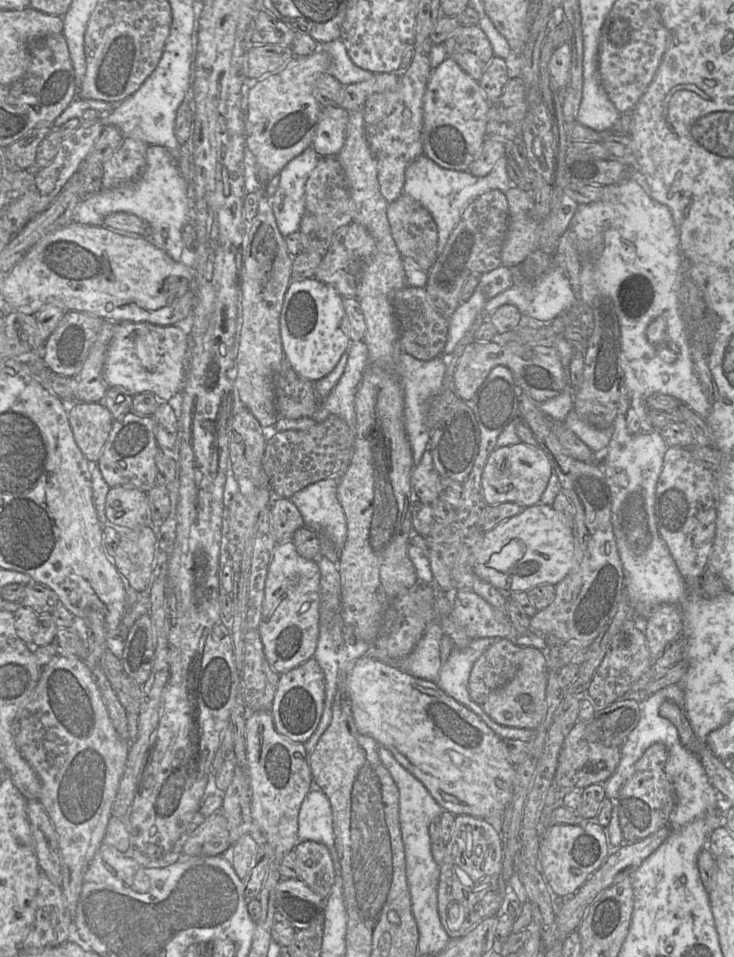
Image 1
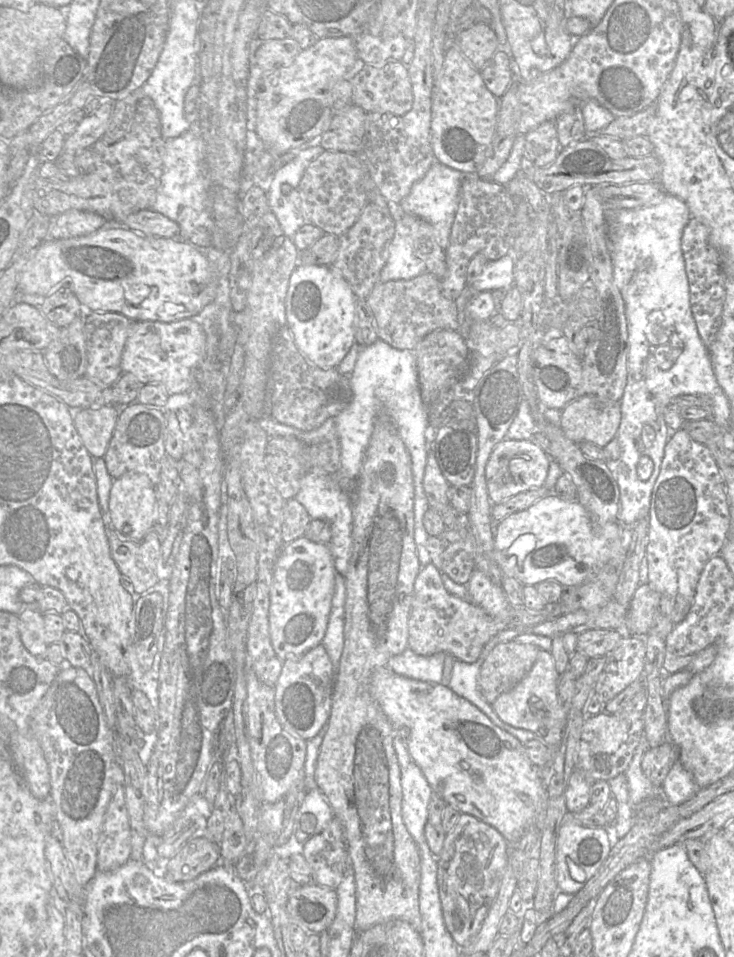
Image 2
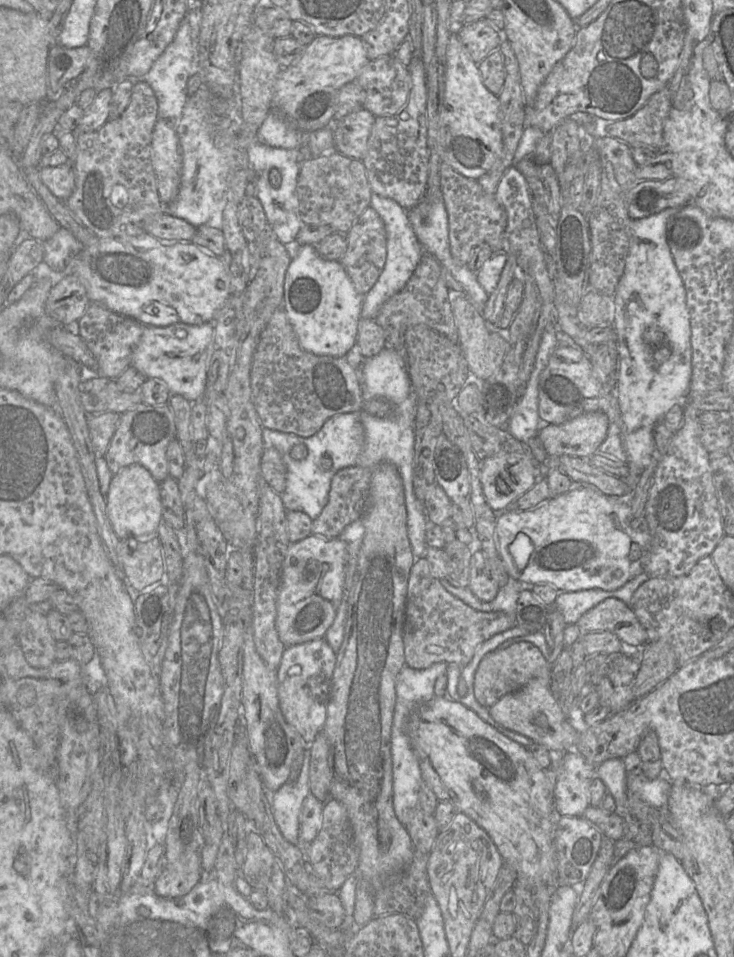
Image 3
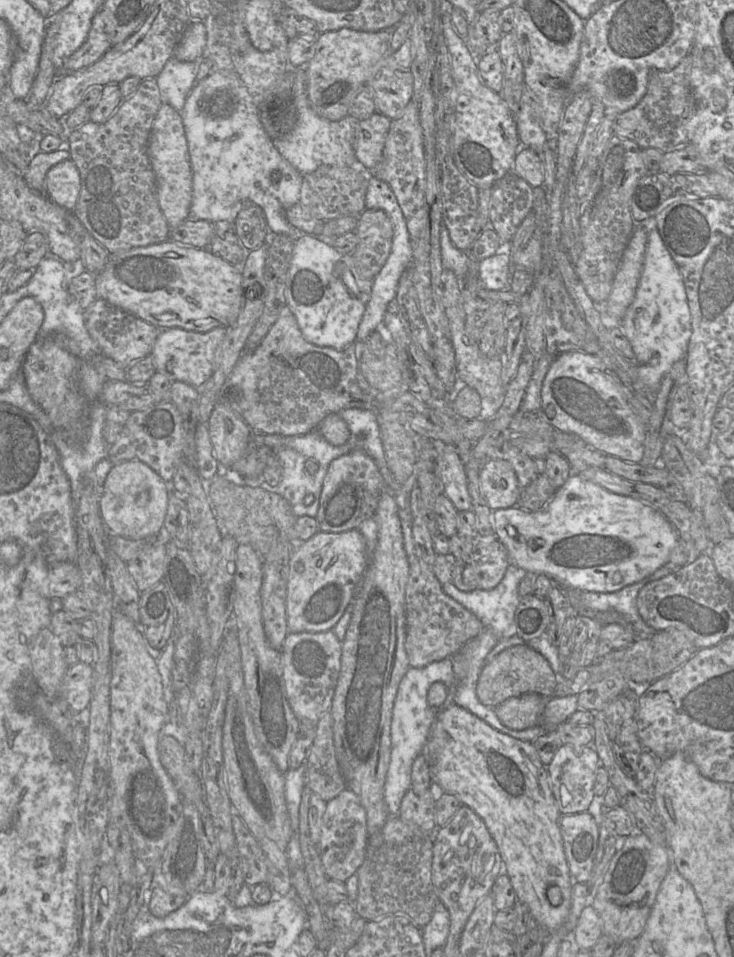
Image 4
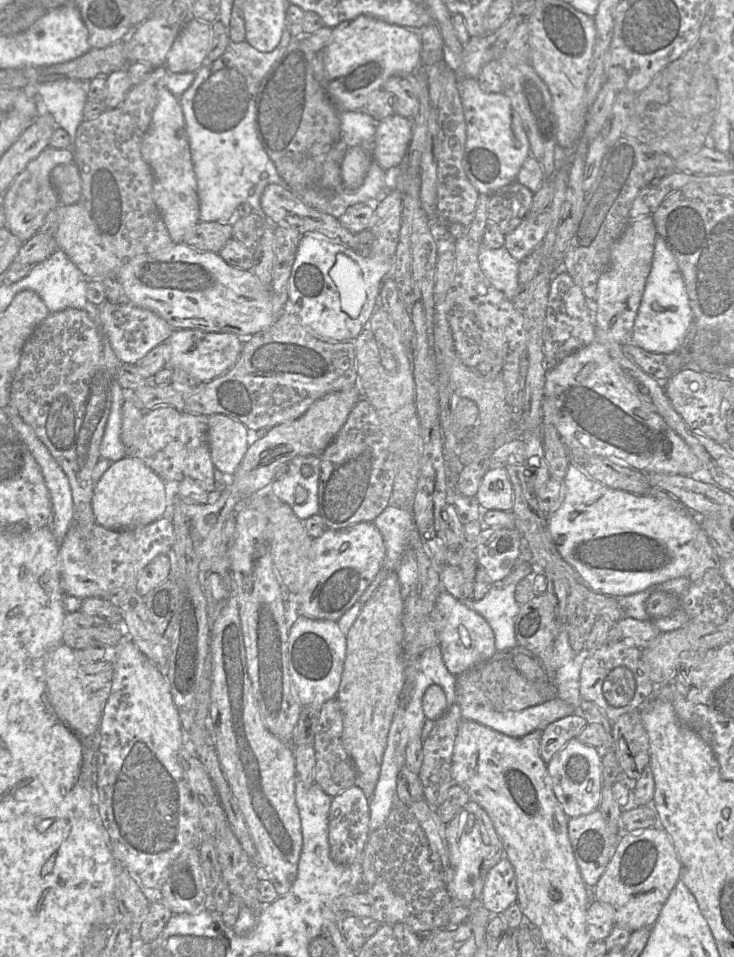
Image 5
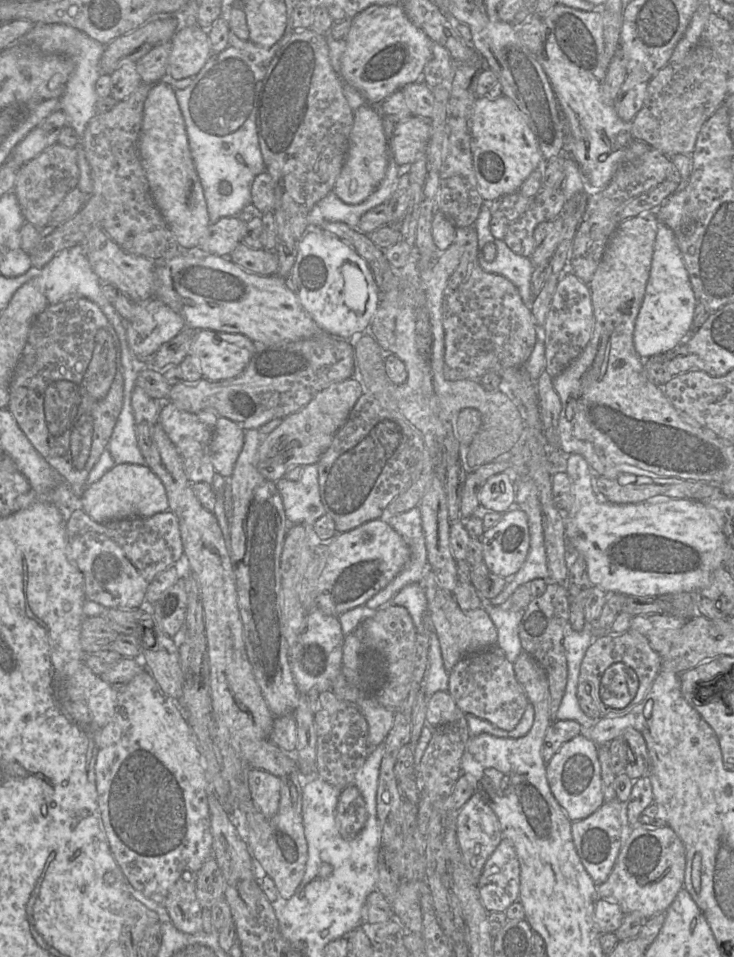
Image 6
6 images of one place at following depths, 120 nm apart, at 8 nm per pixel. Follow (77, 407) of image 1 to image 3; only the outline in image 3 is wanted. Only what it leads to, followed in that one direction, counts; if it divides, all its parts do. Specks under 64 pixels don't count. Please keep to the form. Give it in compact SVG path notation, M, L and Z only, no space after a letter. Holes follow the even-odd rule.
M116 412L87 414L87 425L96 457L103 457L120 420Z

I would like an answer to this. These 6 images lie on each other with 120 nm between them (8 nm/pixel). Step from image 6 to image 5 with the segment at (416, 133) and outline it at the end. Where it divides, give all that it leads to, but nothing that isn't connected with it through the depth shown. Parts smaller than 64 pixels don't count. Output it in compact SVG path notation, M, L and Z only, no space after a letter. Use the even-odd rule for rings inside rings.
M393 114L378 121L372 159L385 171L402 167L412 139L412 120Z

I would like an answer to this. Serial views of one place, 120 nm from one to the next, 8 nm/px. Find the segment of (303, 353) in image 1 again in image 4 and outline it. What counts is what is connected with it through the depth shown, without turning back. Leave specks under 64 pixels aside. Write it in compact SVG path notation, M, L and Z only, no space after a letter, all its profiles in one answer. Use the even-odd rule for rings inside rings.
M304 235L295 240L286 280L286 306L293 313L307 342L342 350L356 342L373 280L358 274L351 255L338 252L316 236Z

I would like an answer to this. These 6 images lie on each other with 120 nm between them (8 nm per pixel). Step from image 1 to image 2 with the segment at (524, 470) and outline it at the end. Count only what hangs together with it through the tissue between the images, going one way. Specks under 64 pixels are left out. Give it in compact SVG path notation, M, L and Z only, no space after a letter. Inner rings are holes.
M502 440L491 452L485 466L487 493L492 504L529 490L542 488L547 477L551 458L530 440Z

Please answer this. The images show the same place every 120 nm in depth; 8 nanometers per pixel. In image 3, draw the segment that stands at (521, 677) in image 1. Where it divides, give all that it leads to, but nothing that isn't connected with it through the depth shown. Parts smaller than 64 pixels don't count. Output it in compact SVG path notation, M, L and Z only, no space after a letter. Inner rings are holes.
M532 678L522 688L504 695L488 708L491 717L502 727L531 738L545 746L554 755L574 749L580 733L569 722L558 700L550 690L545 679Z

